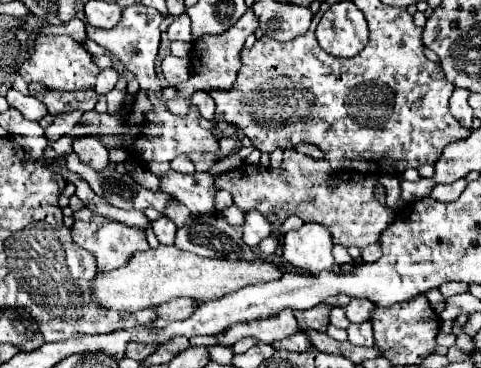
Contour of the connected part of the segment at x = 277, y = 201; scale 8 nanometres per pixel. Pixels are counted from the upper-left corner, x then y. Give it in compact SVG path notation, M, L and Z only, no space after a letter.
M285 150L279 168L263 168L243 164L227 174L217 176L217 188L231 192L235 206L241 212L257 210L267 216L275 226L285 222L291 214L299 216L303 222L315 222L331 232L333 244L345 248L357 246L365 248L379 242L381 232L393 222L393 210L379 204L375 198L375 178L365 178L361 182L341 182L335 190L329 190L329 164L323 160L313 160L311 156L299 154L295 150Z

